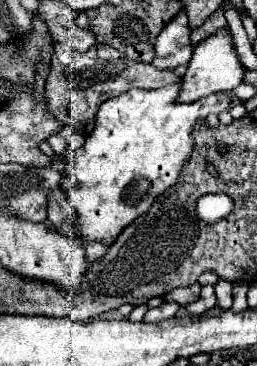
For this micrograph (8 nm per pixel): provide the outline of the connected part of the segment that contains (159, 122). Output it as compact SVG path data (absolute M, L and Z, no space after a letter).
M168 84L158 90L140 90L134 88L124 92L112 100L106 100L98 108L98 122L94 132L86 138L82 148L70 152L70 164L66 168L66 176L62 180L62 188L68 194L70 204L74 206L74 222L64 222L62 226L50 226L56 232L68 236L70 240L78 242L92 242L100 240L104 244L112 244L116 236L138 216L150 210L156 196L170 190L180 176L184 162L192 152L192 130L198 118L206 118L208 114L220 114L230 108L230 98L224 92L210 94L194 104L176 104L174 98L180 92L180 84Z

